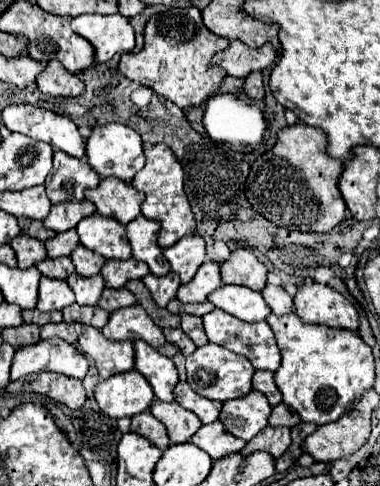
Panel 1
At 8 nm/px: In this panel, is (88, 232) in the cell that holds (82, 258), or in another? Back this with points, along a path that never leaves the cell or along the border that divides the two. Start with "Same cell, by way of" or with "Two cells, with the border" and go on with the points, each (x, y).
Two cells, with the border (80, 243), (83, 246), (85, 246), (85, 248), (93, 250), (93, 252), (98, 252), (99, 254), (101, 254), (101, 256), (104, 256), (106, 260)

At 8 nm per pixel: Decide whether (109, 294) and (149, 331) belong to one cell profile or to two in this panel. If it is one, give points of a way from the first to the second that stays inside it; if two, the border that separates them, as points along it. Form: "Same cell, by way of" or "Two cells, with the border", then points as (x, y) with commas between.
Two cells, with the border (110, 315), (113, 312), (119, 310), (119, 308), (134, 306), (136, 303)

